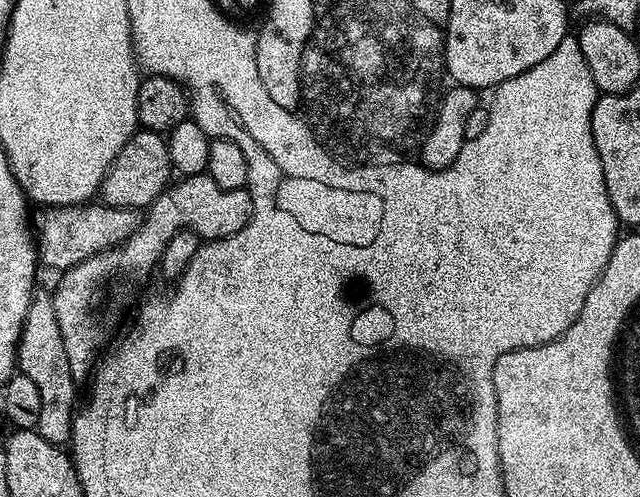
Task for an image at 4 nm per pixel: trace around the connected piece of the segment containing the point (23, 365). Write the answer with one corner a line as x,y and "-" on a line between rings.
35,292
30,299
30,306
20,331
18,340
17,372
28,375
32,383
40,390
40,423
37,432
48,443
59,447
65,446
70,439
74,426
74,388
76,382
72,367
68,363
68,351
64,351
64,339
60,335
60,323
56,323
54,298
49,292

